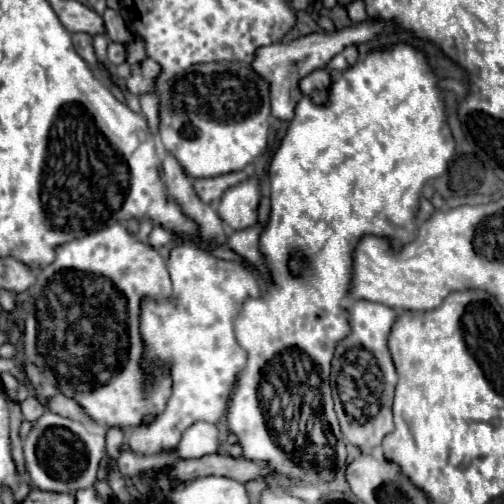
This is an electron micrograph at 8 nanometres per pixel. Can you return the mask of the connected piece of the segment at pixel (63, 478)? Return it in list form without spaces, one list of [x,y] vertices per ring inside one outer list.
[[[46,410],[24,440],[24,460],[34,486],[52,492],[76,492],[76,488],[92,486],[104,456],[104,438],[106,432]]]

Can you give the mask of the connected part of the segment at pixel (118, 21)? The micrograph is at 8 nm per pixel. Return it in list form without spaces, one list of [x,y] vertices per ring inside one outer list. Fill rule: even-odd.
[[[106,10],[104,12],[104,28],[106,28],[106,34],[112,42],[118,42],[118,44],[128,44],[132,40],[132,34],[130,30],[126,30],[126,22],[120,14],[116,14],[114,10]]]

